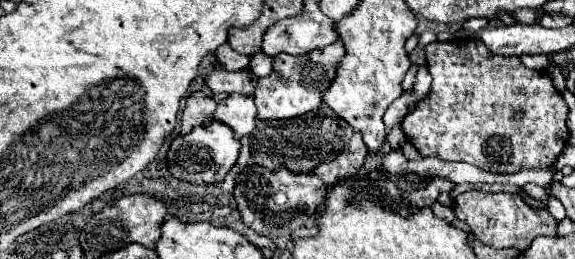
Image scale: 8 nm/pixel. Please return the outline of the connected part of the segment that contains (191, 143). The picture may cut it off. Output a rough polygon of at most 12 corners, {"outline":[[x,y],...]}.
{"outline":[[218,121],[170,141],[168,171],[178,181],[220,183],[240,143]]}

